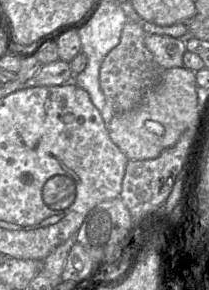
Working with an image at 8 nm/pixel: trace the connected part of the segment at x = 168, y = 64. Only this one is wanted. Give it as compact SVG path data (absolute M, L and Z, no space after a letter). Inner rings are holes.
M145 34L144 45L162 68L184 67L183 54L187 51L185 39Z

